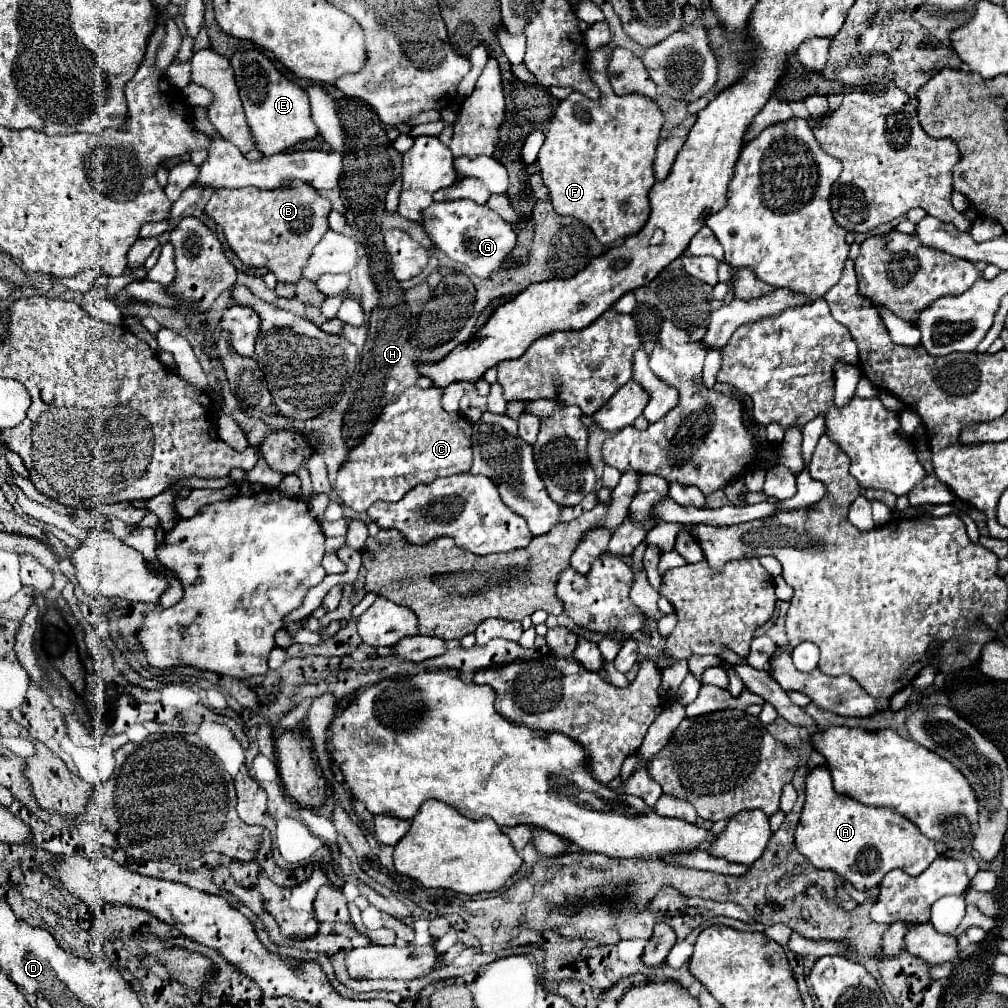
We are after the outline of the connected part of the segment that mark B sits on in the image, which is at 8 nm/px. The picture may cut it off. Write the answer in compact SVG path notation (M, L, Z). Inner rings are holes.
M290 179L284 187L276 189L218 189L204 207L204 213L220 225L242 263L264 267L282 283L298 283L302 279L302 267L310 259L316 243L328 231L330 211L330 201L298 179Z

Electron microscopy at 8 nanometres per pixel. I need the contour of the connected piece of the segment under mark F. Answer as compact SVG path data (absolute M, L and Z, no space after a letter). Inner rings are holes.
M610 47L596 49L586 63L602 97L594 103L582 93L572 93L560 101L538 155L542 183L548 187L554 211L582 221L602 245L636 235L648 221L648 191L656 181L652 163L664 125L664 115L654 101L642 95L614 95L606 75L610 53Z

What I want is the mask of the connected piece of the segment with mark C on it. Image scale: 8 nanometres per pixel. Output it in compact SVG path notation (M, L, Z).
M412 385L382 409L370 435L350 451L338 471L334 489L346 507L360 513L376 501L398 501L420 483L470 471L472 423L464 413L446 413L440 399L440 389Z

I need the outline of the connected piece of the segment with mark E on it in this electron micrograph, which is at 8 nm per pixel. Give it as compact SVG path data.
M238 51L230 59L230 63L236 73L236 83L252 139L262 155L286 151L298 141L314 139L318 135L318 129L310 115L310 99L306 99L306 91L288 81L270 59L266 59L258 51Z

